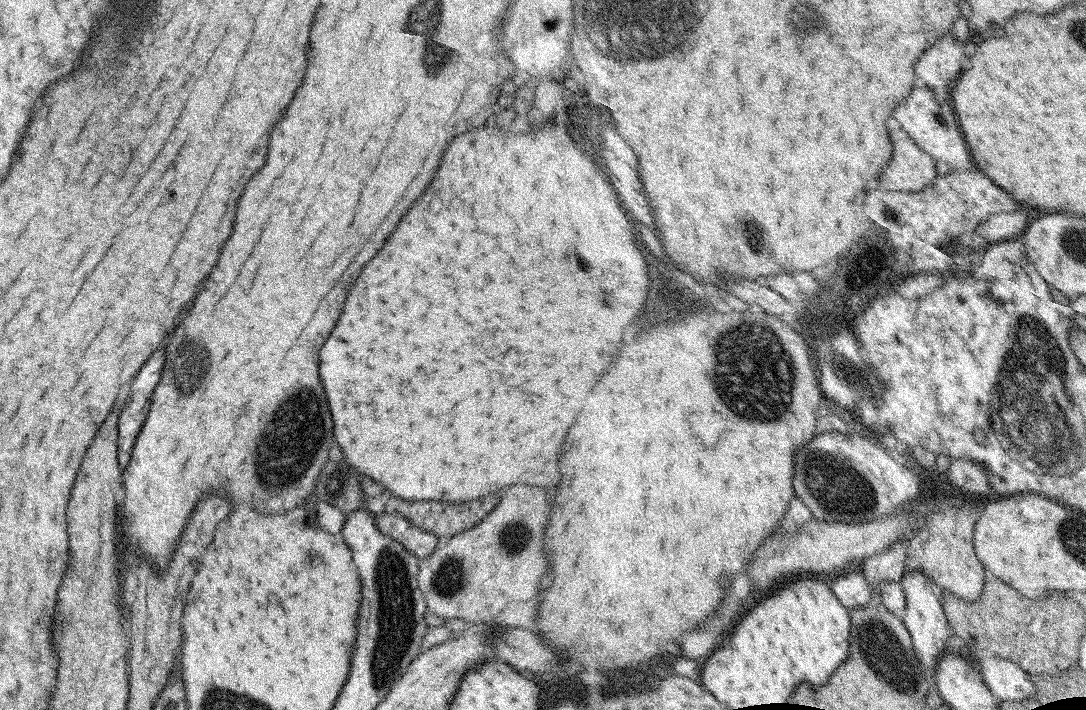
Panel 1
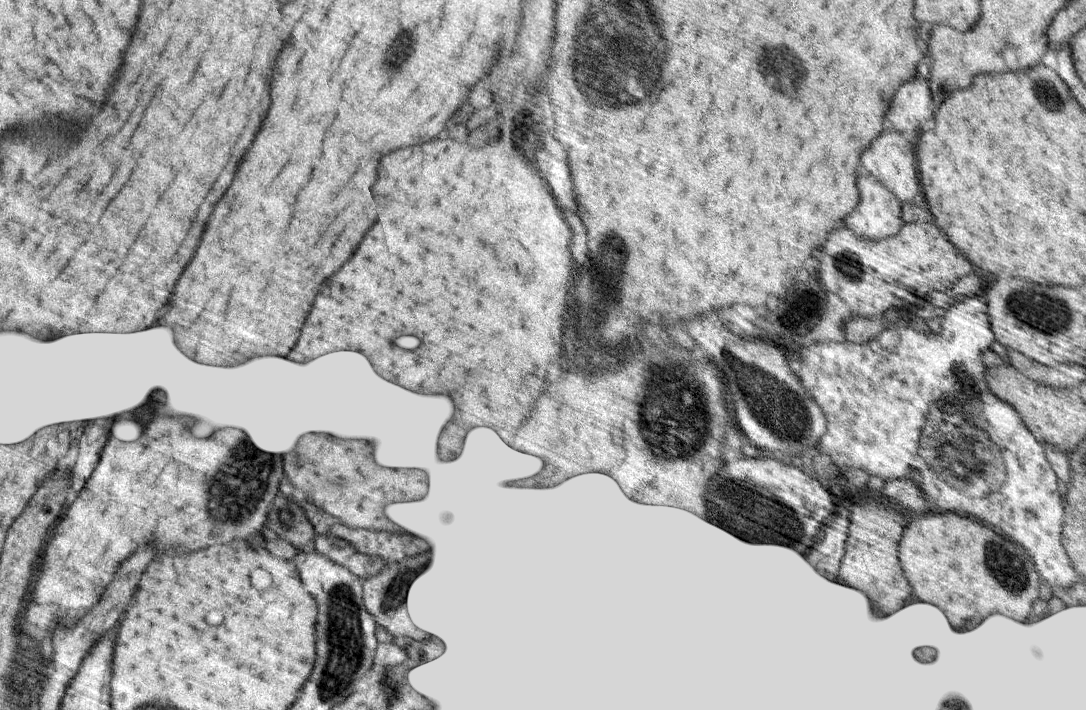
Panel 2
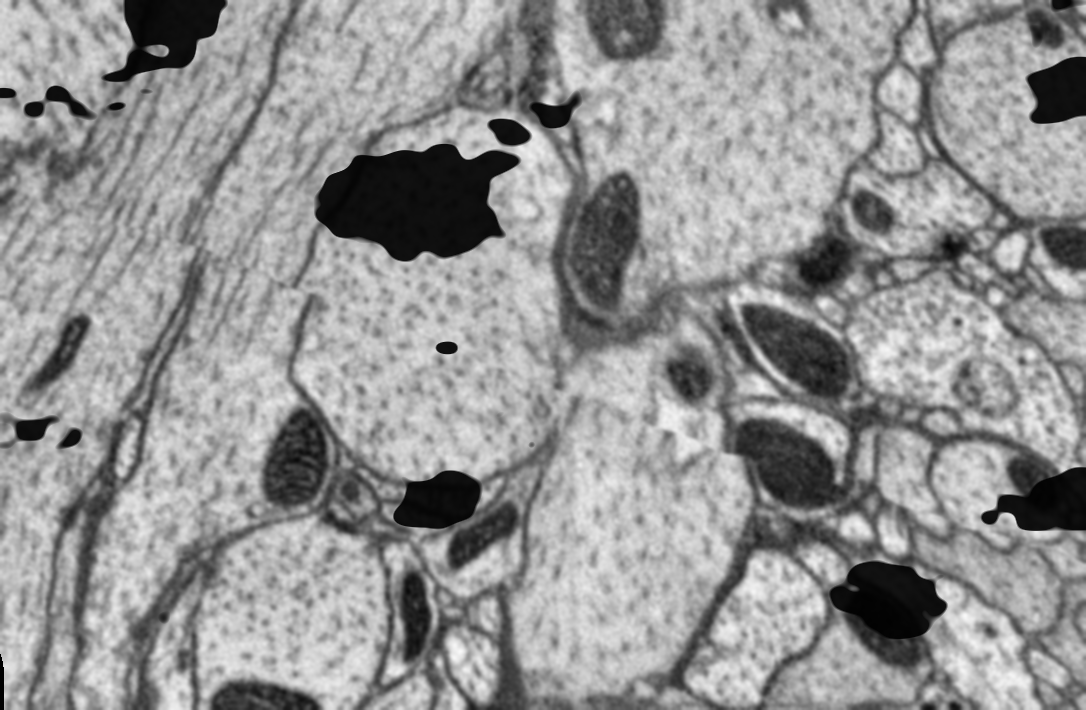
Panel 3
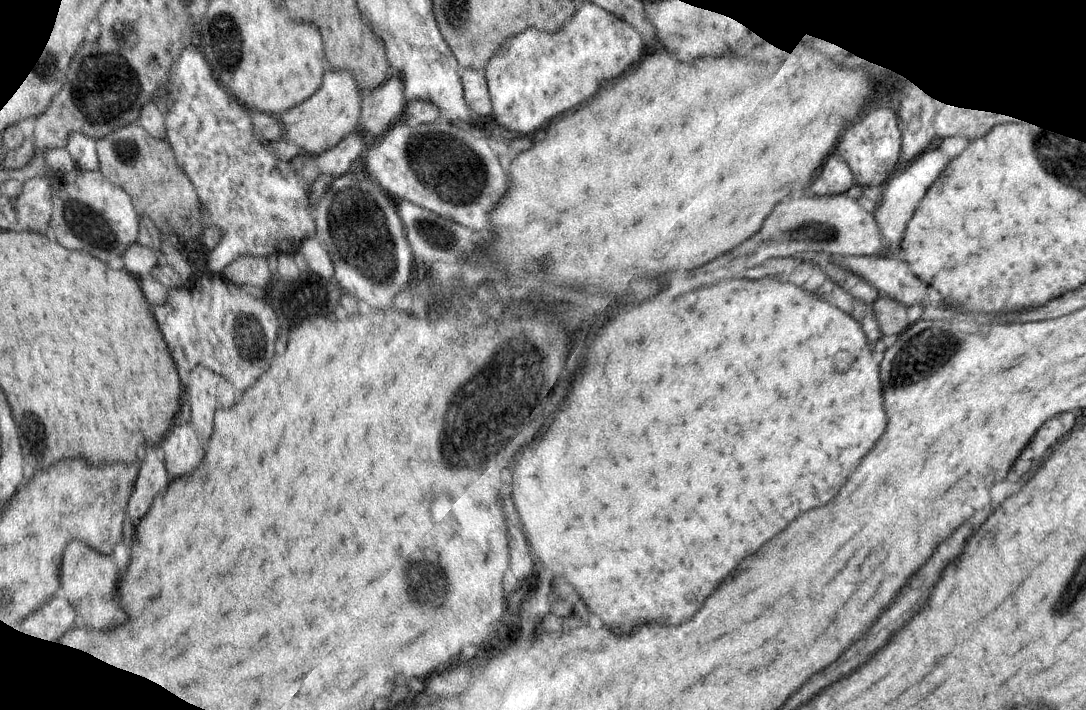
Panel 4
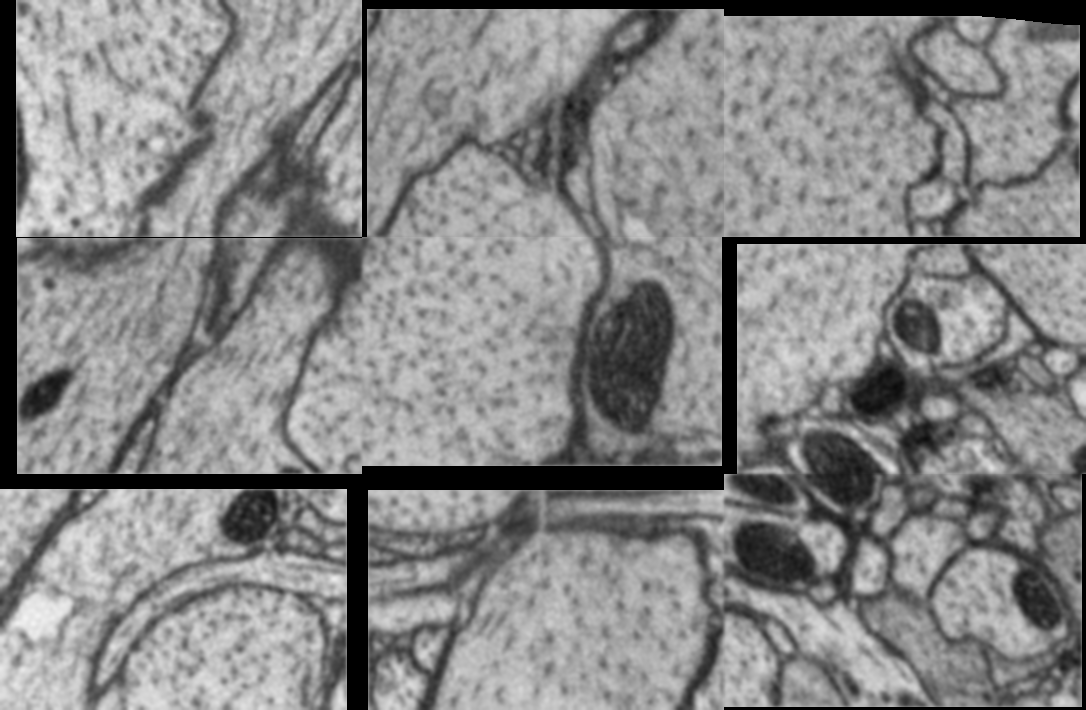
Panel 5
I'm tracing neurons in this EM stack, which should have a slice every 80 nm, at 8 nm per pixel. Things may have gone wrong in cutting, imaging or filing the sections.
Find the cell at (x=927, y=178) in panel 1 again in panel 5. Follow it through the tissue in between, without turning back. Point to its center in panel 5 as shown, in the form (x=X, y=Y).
(x=950, y=257)

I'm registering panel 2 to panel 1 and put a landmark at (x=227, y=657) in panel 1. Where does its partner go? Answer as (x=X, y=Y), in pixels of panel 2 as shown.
(x=153, y=668)

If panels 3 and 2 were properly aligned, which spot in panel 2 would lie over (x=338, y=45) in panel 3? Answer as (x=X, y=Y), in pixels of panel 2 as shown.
(x=330, y=56)

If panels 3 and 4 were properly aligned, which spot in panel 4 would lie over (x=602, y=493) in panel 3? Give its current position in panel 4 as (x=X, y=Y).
(x=651, y=234)

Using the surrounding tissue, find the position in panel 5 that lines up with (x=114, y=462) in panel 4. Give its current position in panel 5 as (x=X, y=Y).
(x=999, y=170)

